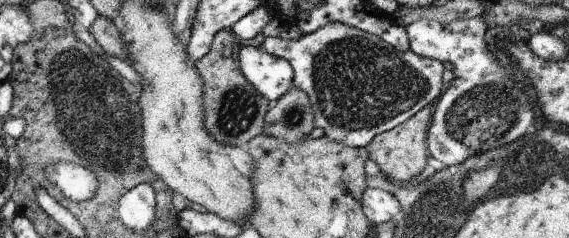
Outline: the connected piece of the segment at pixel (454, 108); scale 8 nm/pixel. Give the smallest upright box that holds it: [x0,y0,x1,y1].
[405,17,534,166]

